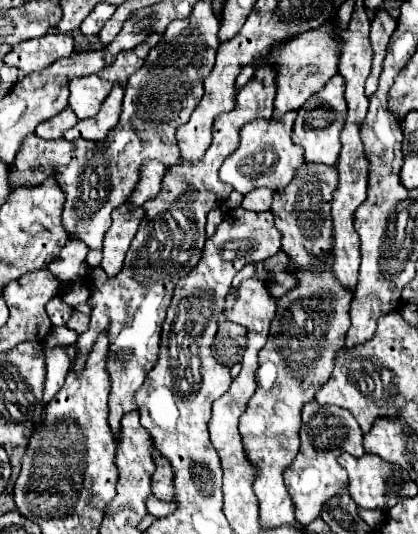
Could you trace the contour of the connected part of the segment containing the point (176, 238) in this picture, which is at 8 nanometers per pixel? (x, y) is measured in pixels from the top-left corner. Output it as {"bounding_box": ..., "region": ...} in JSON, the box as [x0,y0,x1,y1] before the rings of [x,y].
{"bounding_box":[72,68,276,444],"region":[[[260,68],[254,74],[252,90],[240,90],[236,98],[236,106],[232,112],[220,114],[212,124],[212,144],[206,150],[200,162],[188,166],[182,162],[178,166],[170,166],[162,178],[162,188],[156,198],[144,202],[144,218],[140,222],[138,234],[130,244],[130,250],[124,260],[124,268],[108,278],[100,266],[86,264],[86,278],[90,298],[88,304],[92,306],[90,326],[84,334],[76,340],[76,356],[72,360],[72,370],[84,370],[84,358],[88,350],[92,350],[98,334],[106,330],[110,346],[106,356],[106,370],[110,374],[110,430],[114,436],[114,444],[120,444],[120,420],[124,414],[136,410],[134,392],[144,384],[148,370],[154,366],[158,358],[158,342],[160,330],[166,318],[166,308],[170,306],[170,298],[174,292],[176,272],[174,266],[180,264],[198,264],[206,240],[206,214],[220,206],[220,200],[228,200],[232,186],[224,184],[218,178],[218,168],[222,166],[224,158],[238,148],[238,132],[246,122],[256,118],[270,118],[272,116],[272,102],[276,94],[274,72],[268,68]]]}

